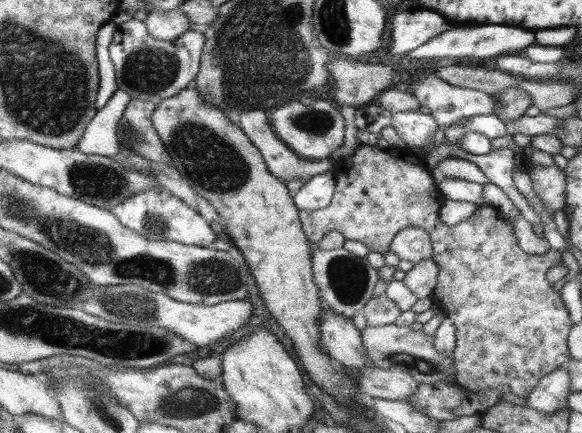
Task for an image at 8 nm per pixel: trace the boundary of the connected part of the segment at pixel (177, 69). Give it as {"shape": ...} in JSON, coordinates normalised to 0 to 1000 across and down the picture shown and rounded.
{"shape":[[[225,44],[201,55],[187,102],[187,127],[198,157],[201,201],[237,231],[275,233],[332,196],[338,178],[352,79],[323,67],[302,92],[268,92],[258,83],[247,48]]]}

